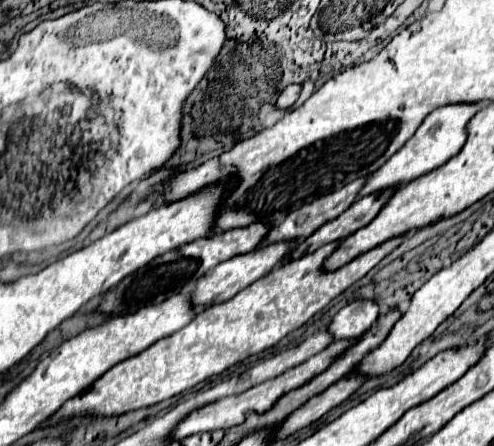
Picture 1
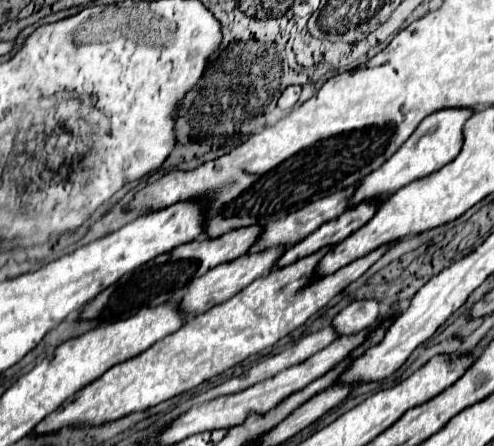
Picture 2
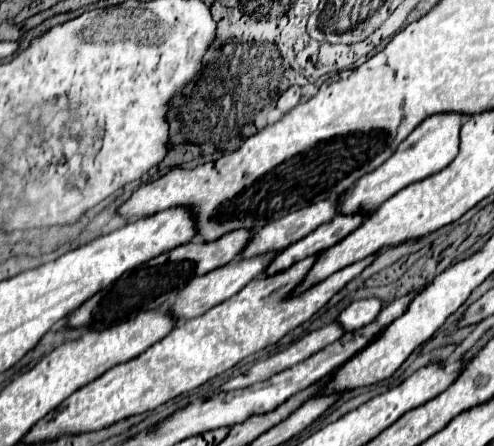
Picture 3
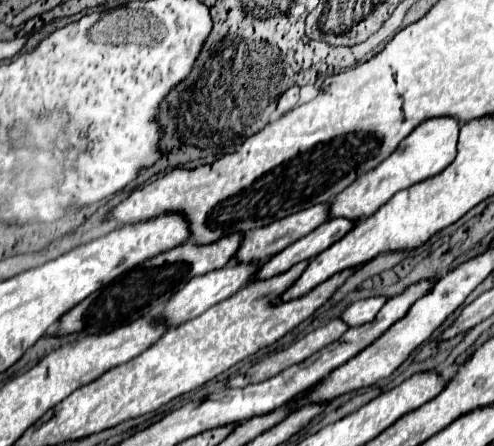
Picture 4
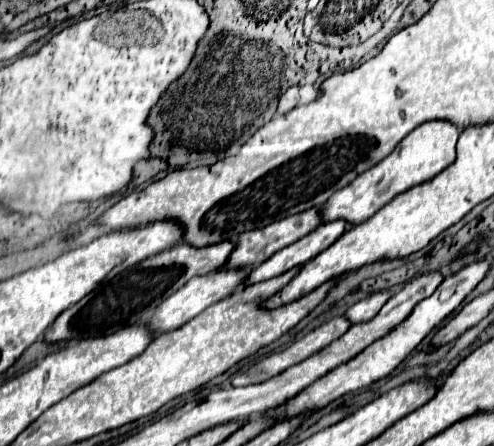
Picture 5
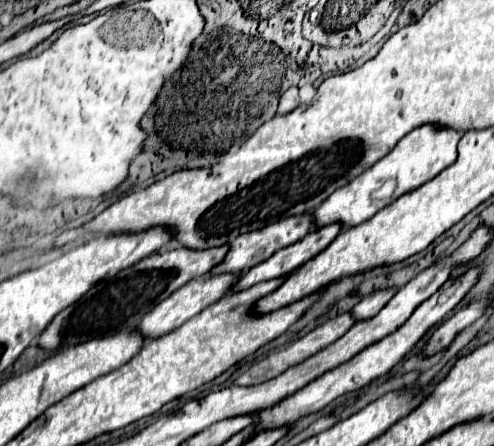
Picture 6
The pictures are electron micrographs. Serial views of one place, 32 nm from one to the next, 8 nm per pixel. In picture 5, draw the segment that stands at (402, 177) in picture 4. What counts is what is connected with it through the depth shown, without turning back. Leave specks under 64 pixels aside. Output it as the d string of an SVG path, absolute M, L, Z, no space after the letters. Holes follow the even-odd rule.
M422 124L420 128L412 130L400 144L388 154L380 164L364 172L364 176L358 176L352 180L352 184L344 186L340 192L330 196L324 206L320 206L320 218L322 222L334 222L344 220L350 226L356 226L370 216L374 216L384 204L388 204L394 196L432 180L436 174L440 174L446 166L450 166L456 160L456 142L458 142L460 130L452 128L452 124ZM384 188L390 188L386 194L382 194Z

